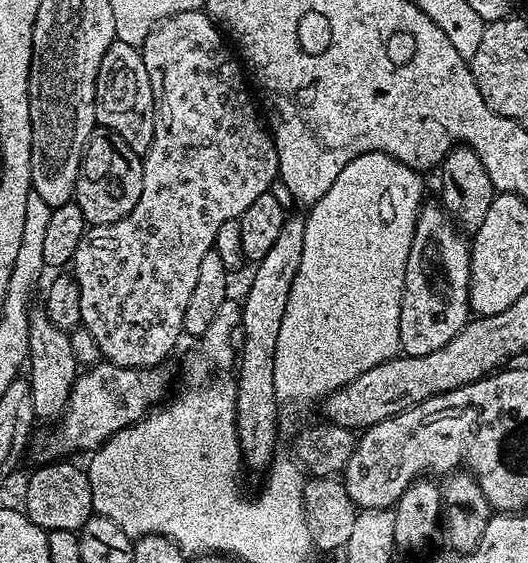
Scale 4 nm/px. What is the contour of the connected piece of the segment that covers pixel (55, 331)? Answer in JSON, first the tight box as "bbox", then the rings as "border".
{"bbox":[27,305,79,420],"border":[[[37,305],[29,313],[29,357],[27,360],[27,378],[31,385],[31,401],[35,404],[38,420],[56,420],[69,404],[69,394],[77,380],[79,365],[75,353],[71,353],[69,332],[56,327],[47,317],[44,306]]]}

